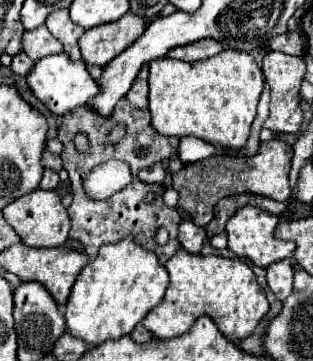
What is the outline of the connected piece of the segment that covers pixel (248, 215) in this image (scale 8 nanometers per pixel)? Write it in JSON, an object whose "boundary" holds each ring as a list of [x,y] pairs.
{"boundary":[[[243,206],[227,222],[227,234],[229,234],[227,248],[231,252],[235,252],[239,258],[249,258],[255,266],[267,268],[269,264],[291,256],[295,250],[295,242],[281,242],[275,238],[275,226],[277,224],[279,224],[277,216],[273,216],[265,210],[259,210],[255,206]]]}

